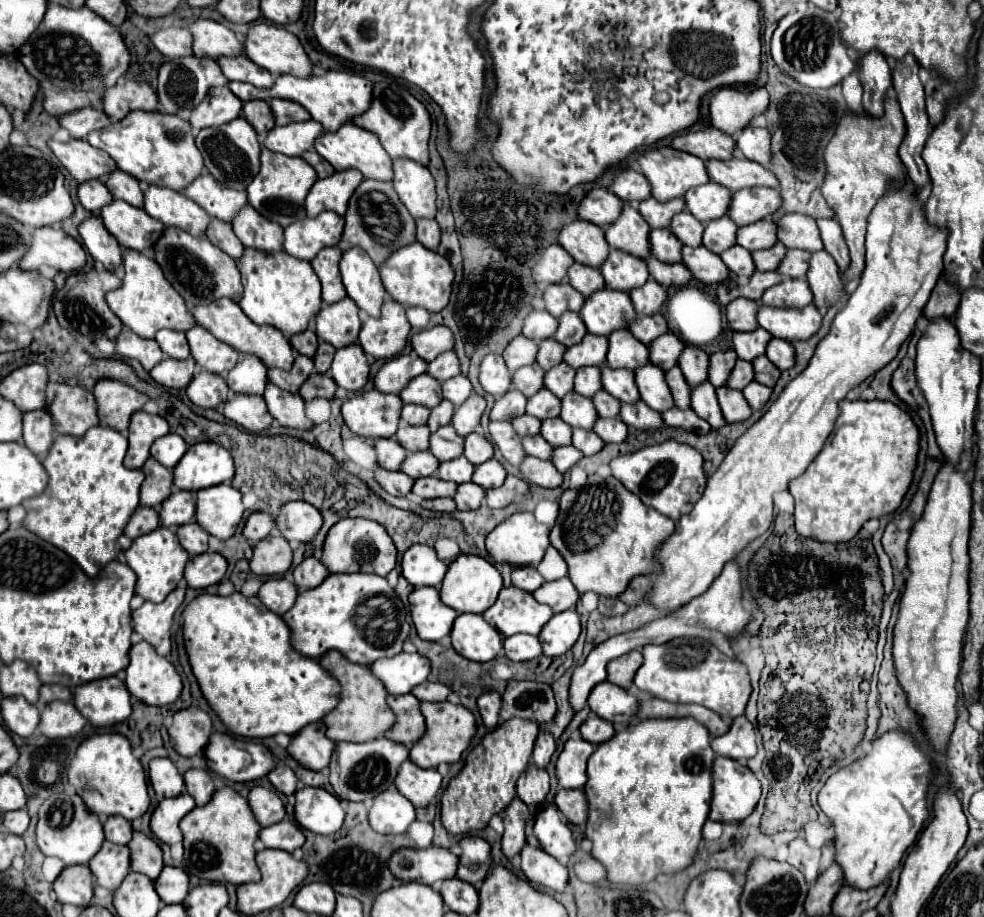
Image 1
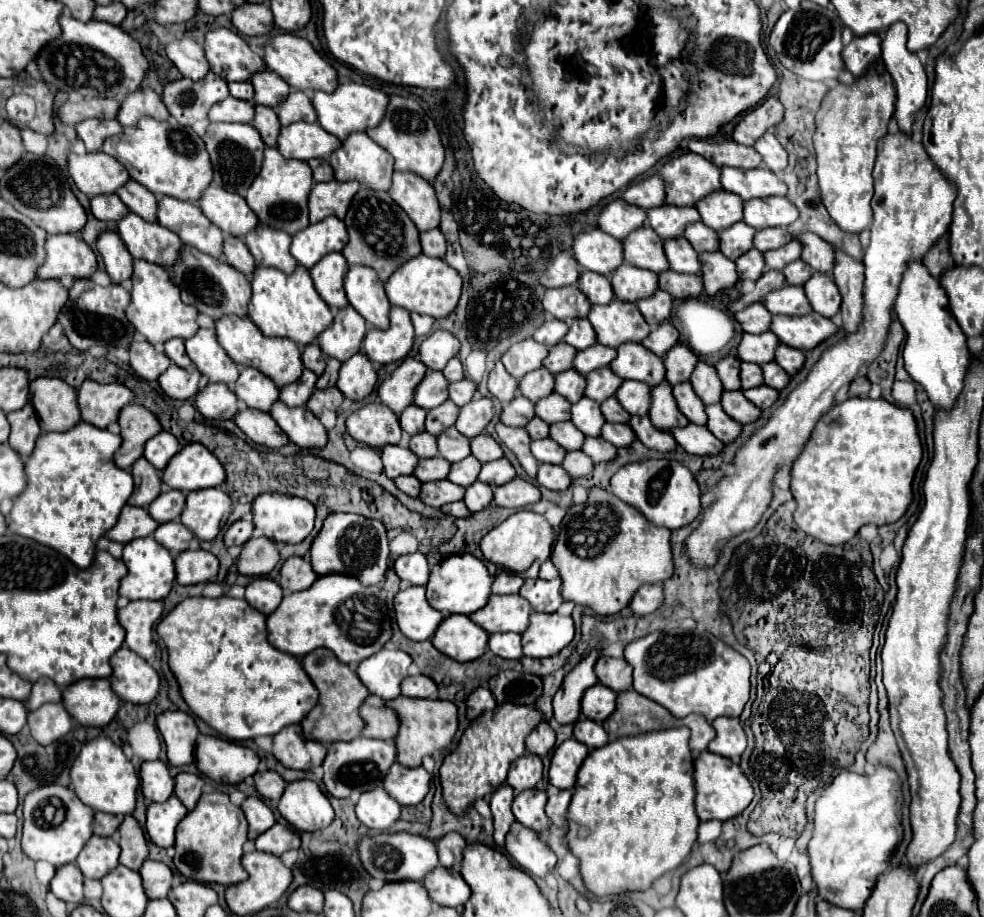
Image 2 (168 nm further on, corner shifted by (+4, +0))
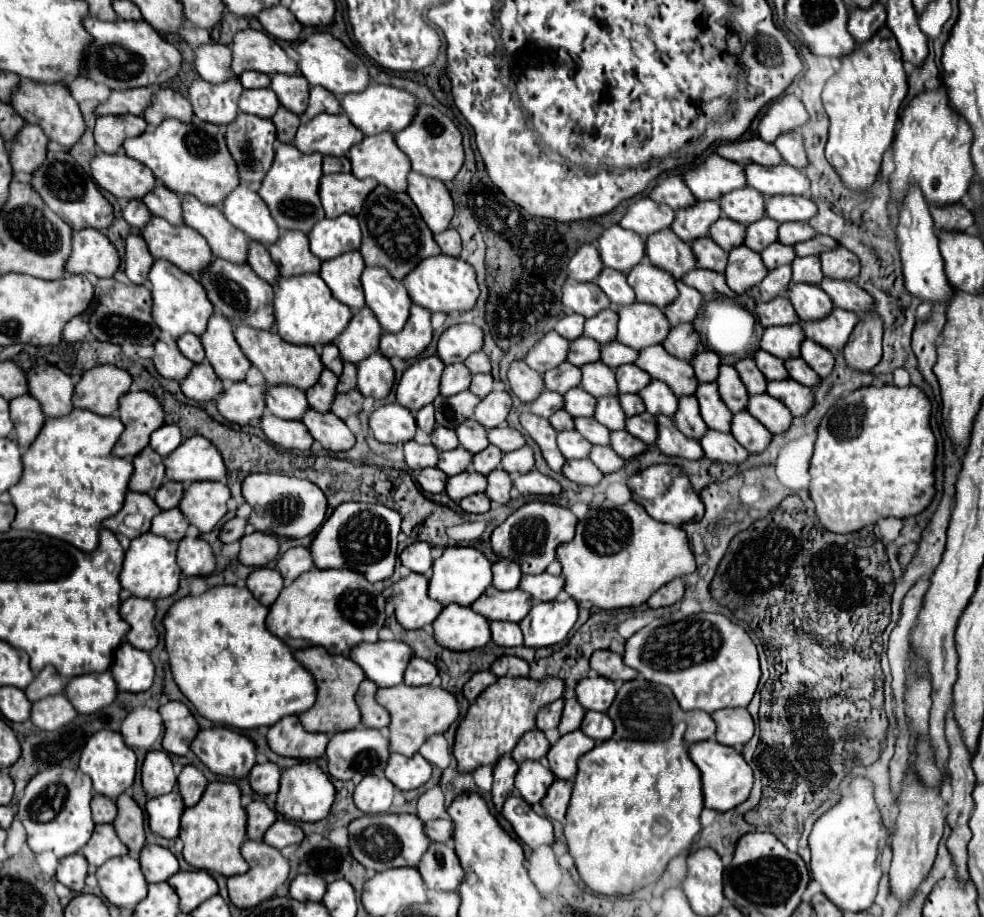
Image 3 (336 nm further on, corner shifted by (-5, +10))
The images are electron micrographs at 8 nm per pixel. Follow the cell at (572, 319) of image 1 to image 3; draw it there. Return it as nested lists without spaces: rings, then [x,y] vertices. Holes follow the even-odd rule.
[[[607,308],[605,312],[599,312],[593,318],[587,318],[585,322],[585,336],[597,340],[599,344],[609,344],[617,338],[617,312],[613,308]]]

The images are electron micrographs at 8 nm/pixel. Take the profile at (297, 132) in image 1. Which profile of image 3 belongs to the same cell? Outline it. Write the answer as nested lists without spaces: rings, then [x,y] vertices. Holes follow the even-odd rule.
[[[319,114],[299,126],[295,146],[303,154],[319,152],[323,156],[345,156],[353,144],[359,144],[365,134],[351,124],[345,114]]]

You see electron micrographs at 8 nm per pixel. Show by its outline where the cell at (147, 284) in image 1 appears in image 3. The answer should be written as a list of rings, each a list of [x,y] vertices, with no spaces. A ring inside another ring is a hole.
[[[155,260],[149,272],[149,282],[153,286],[153,320],[163,332],[169,332],[175,340],[187,332],[195,336],[201,336],[205,332],[207,320],[213,314],[213,304],[209,304],[205,288],[199,280],[177,270],[177,266],[167,260]]]

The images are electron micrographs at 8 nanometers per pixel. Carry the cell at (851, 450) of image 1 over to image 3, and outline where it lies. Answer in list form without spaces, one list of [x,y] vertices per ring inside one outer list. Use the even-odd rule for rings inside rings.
[[[913,384],[909,386],[903,386],[903,388],[897,388],[897,386],[867,386],[867,388],[859,388],[851,394],[847,394],[845,398],[841,398],[833,408],[827,410],[827,414],[823,416],[821,420],[821,426],[819,426],[819,438],[815,442],[815,452],[813,452],[813,458],[811,458],[811,468],[809,468],[809,474],[811,474],[811,484],[809,484],[809,496],[811,500],[815,502],[817,506],[817,516],[821,520],[821,524],[831,530],[831,532],[837,532],[837,534],[849,534],[849,532],[855,532],[855,530],[861,530],[869,524],[875,524],[877,520],[881,518],[889,518],[889,516],[895,516],[895,518],[909,518],[909,516],[917,516],[919,512],[923,512],[933,496],[935,496],[935,454],[937,454],[937,440],[933,436],[933,430],[931,430],[931,424],[929,424],[929,414],[931,414],[931,404],[925,396],[925,392]]]

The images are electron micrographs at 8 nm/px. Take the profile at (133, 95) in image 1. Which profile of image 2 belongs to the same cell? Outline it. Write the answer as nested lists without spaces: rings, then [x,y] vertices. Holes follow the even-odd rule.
[[[140,86],[138,90],[134,90],[132,94],[128,94],[116,114],[116,120],[124,126],[124,128],[132,128],[136,124],[136,118],[140,116],[152,116],[158,120],[166,120],[168,118],[168,110],[162,104],[160,96],[148,88],[148,86]]]

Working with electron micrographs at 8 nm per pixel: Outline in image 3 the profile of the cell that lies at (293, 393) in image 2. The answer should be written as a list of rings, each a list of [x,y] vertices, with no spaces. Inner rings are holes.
[[[325,368],[323,374],[321,374],[321,380],[317,382],[317,386],[309,388],[309,392],[307,392],[309,406],[317,412],[329,412],[331,404],[335,400],[335,394],[337,394],[337,390],[335,390],[337,382],[339,382],[339,378]]]

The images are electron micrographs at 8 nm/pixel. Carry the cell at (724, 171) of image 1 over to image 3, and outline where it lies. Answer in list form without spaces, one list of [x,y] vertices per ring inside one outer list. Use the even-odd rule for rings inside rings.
[[[749,164],[745,166],[745,174],[747,174],[747,184],[765,196],[807,194],[811,186],[805,172],[789,164],[779,164],[779,166]]]

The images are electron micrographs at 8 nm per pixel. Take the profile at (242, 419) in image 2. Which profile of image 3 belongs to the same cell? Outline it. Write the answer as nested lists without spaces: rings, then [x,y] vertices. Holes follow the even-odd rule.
[[[265,412],[261,418],[261,430],[275,446],[287,450],[309,450],[315,442],[305,424],[295,420],[281,420],[269,412]]]

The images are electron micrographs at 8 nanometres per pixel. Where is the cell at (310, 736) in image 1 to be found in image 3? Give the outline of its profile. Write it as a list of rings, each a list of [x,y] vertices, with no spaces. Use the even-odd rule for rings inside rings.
[[[285,716],[269,728],[267,742],[269,748],[279,756],[315,760],[325,754],[329,734],[311,734],[301,726],[297,716]]]

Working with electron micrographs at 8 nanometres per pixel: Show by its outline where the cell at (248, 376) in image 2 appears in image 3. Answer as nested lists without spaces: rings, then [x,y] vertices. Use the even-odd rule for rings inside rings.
[[[269,386],[267,388],[267,410],[283,420],[301,420],[309,410],[305,392],[293,386]]]

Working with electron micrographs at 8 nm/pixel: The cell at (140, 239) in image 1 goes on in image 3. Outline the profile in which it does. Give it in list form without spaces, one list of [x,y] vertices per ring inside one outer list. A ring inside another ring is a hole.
[[[153,216],[143,230],[143,238],[155,258],[169,260],[187,274],[199,274],[213,260],[207,240],[189,226],[171,226],[167,220]]]

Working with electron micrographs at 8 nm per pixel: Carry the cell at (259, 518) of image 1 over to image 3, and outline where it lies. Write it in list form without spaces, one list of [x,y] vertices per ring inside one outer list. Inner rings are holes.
[[[235,516],[233,520],[227,520],[227,522],[221,526],[219,540],[221,540],[223,544],[229,544],[229,542],[235,542],[235,540],[241,540],[241,536],[245,534],[245,526],[247,526],[247,520],[245,520],[245,518]]]

